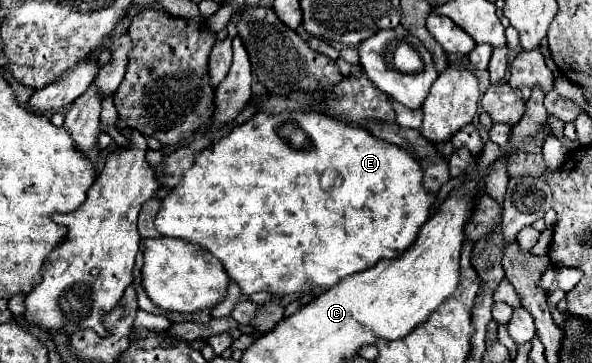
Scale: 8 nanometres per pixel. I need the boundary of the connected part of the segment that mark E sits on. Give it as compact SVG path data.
M260 111L246 123L232 127L228 135L224 135L222 139L218 139L216 143L212 143L210 147L206 147L196 155L194 165L184 173L176 189L172 189L160 201L160 211L156 215L154 225L158 233L164 237L178 237L208 249L216 259L222 261L228 277L234 283L238 283L244 295L252 295L256 291L266 291L272 295L292 295L292 293L310 293L316 287L330 289L344 277L374 267L376 261L380 259L396 259L398 255L402 255L416 241L416 235L420 227L426 223L434 199L436 195L426 193L422 187L422 171L416 159L410 153L404 153L404 149L376 139L366 129L348 123L338 123L338 119L332 119L316 111L282 111L274 115Z

